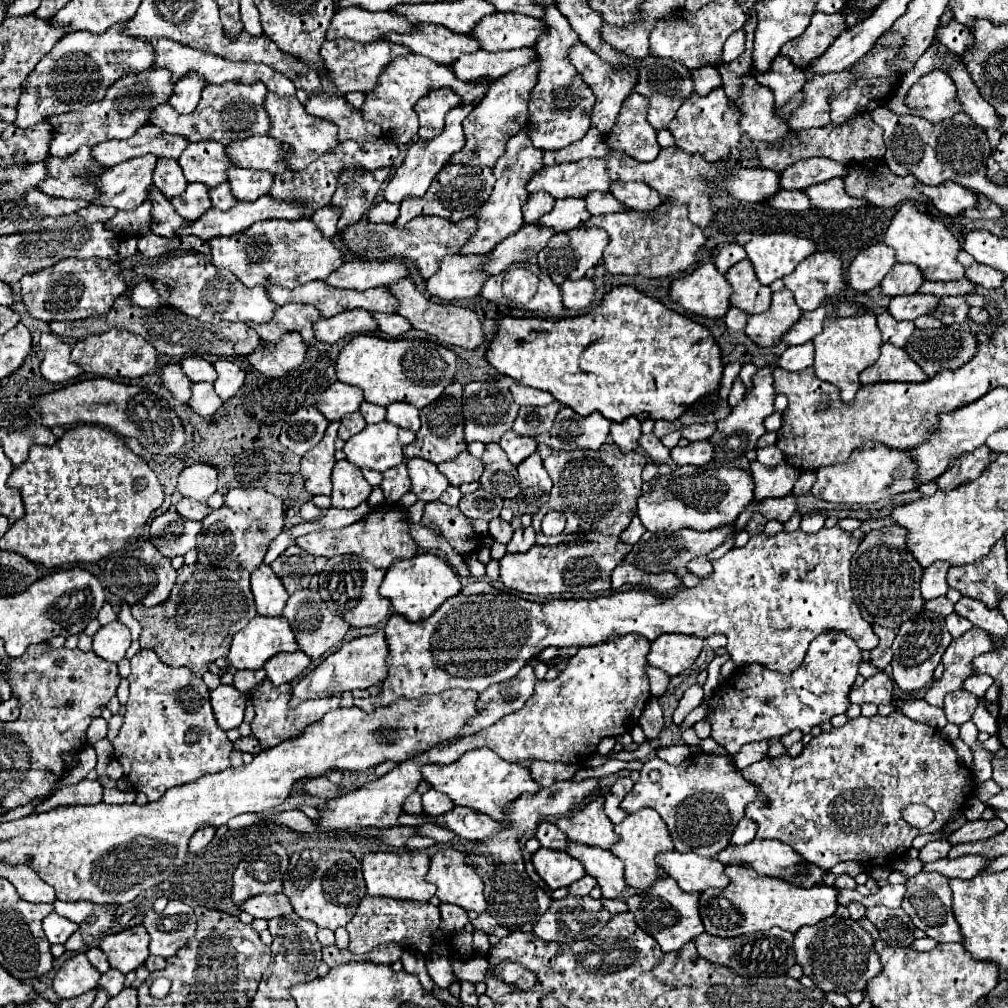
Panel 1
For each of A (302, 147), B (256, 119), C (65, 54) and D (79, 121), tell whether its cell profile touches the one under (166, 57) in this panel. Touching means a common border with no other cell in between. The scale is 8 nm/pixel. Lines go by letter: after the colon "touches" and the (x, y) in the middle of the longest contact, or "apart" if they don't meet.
A: touches (280, 95)
B: touches (241, 81)
C: touches (151, 48)
D: touches (166, 71)

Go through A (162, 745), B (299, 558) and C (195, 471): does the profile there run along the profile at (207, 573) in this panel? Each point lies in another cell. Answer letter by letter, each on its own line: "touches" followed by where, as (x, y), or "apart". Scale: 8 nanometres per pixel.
A: touches (171, 666)
B: apart
C: apart

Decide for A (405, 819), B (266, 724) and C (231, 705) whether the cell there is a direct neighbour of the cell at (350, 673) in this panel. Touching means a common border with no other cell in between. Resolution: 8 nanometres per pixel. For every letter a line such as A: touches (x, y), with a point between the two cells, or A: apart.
A: apart
B: touches (308, 699)
C: apart

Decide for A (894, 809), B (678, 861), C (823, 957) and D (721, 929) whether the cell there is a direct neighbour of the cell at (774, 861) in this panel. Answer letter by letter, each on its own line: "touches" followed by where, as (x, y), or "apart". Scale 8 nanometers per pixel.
A: touches (794, 851)
B: touches (721, 861)
C: apart
D: touches (773, 876)

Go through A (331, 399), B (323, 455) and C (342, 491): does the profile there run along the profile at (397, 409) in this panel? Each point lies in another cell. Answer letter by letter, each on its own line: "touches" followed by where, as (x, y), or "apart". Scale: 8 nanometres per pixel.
A: apart
B: apart
C: apart

